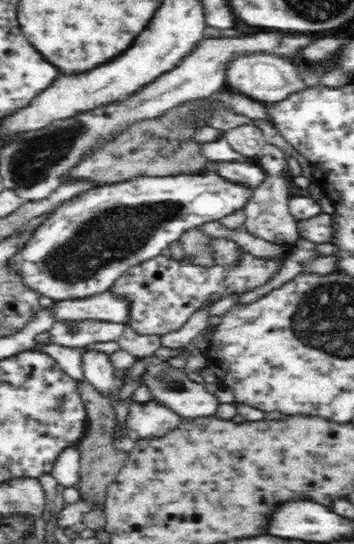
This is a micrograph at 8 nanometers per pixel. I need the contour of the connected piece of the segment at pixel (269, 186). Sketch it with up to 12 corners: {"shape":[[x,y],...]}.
{"shape":[[265,145],[265,179],[242,227],[273,244],[300,237],[289,211],[287,155]]}

